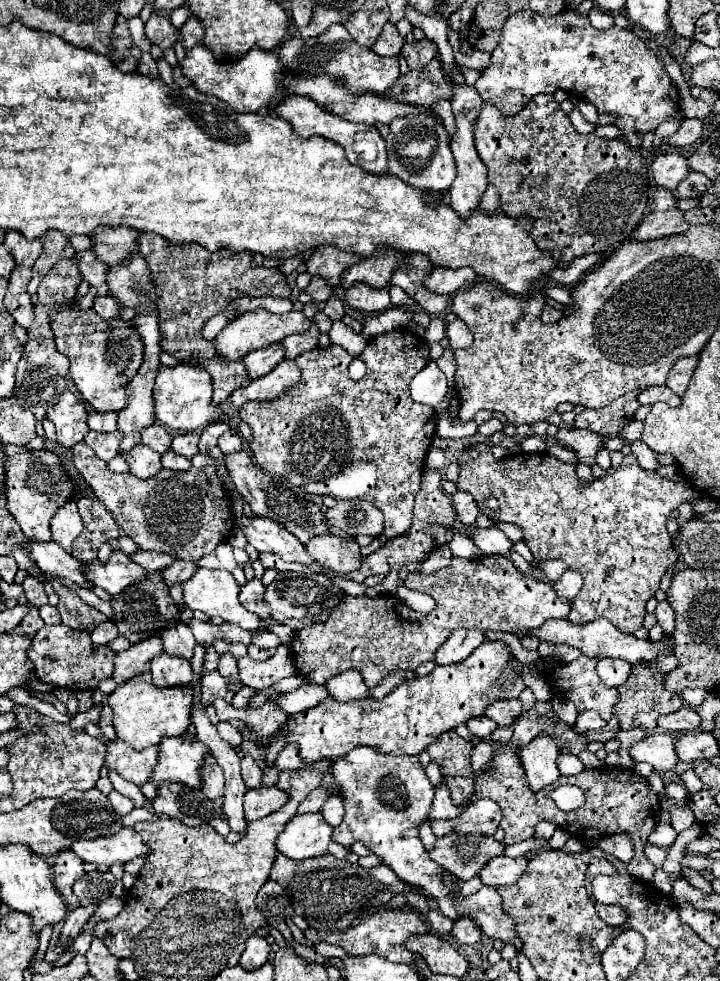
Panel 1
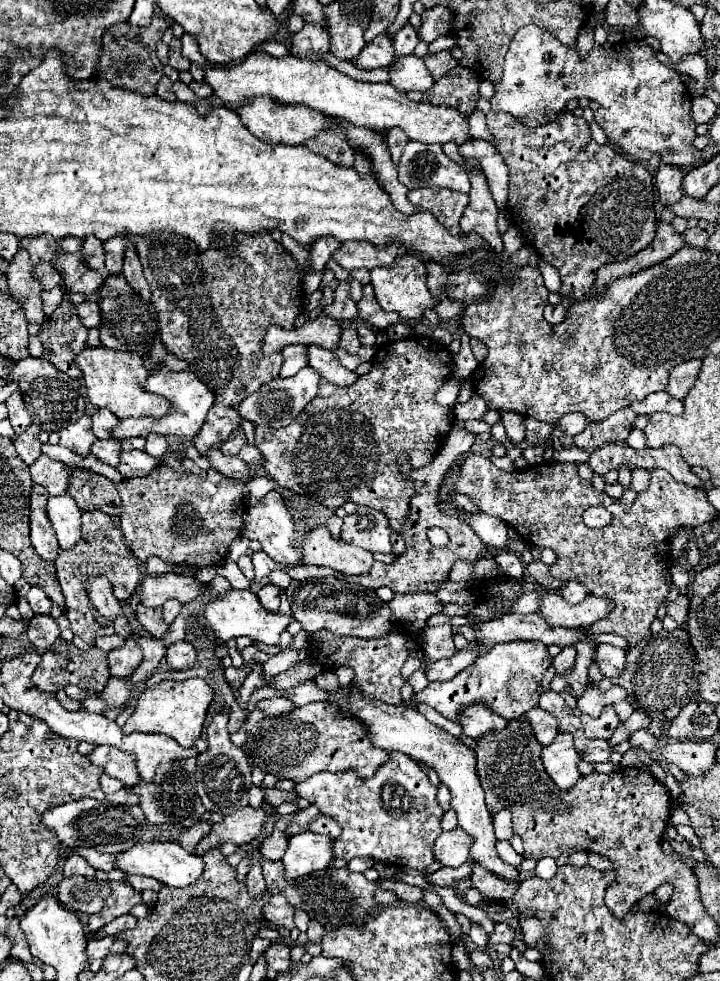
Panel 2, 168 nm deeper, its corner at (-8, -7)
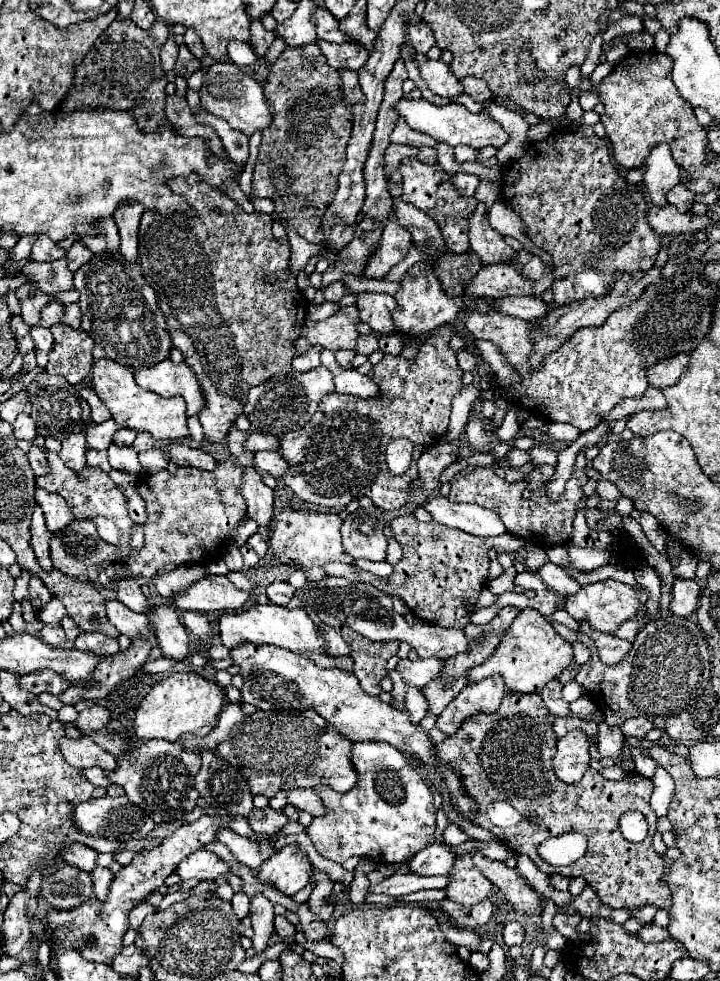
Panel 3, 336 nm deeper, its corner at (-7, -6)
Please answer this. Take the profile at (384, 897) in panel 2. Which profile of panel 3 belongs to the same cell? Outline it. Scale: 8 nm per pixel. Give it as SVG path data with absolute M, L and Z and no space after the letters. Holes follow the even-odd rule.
M362 858L360 862L368 863L359 863L359 866L355 868L355 876L353 876L353 882L349 884L349 898L347 902L351 906L359 906L363 904L365 896L367 896L367 886L369 886L369 880L367 880L367 872L371 871L371 868L374 867L373 861Z

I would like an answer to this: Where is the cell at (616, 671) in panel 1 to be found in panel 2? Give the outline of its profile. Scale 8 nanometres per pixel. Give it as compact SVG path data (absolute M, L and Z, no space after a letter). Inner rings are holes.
M598 645L596 649L596 663L604 677L614 679L624 671L626 665L626 651L612 647L612 645Z

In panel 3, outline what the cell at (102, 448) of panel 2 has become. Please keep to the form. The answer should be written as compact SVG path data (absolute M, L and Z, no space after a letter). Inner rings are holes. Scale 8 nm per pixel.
M87 450L87 466L97 466L103 472L109 472L111 464L107 462L107 450Z

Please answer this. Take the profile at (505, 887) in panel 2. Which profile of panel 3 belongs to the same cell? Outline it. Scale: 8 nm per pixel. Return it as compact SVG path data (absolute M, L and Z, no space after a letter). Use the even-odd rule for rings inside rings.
M469 854L455 858L455 864L449 876L451 876L451 882L445 886L445 892L447 892L447 898L457 904L471 906L493 894L491 892L493 884L481 874L481 870L473 864Z

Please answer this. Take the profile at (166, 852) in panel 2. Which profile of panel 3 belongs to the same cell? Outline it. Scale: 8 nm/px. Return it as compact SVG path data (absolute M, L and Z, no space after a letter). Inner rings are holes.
M197 850L189 854L175 872L181 880L197 878L197 880L217 880L221 874L229 874L231 866L217 854L209 850Z

